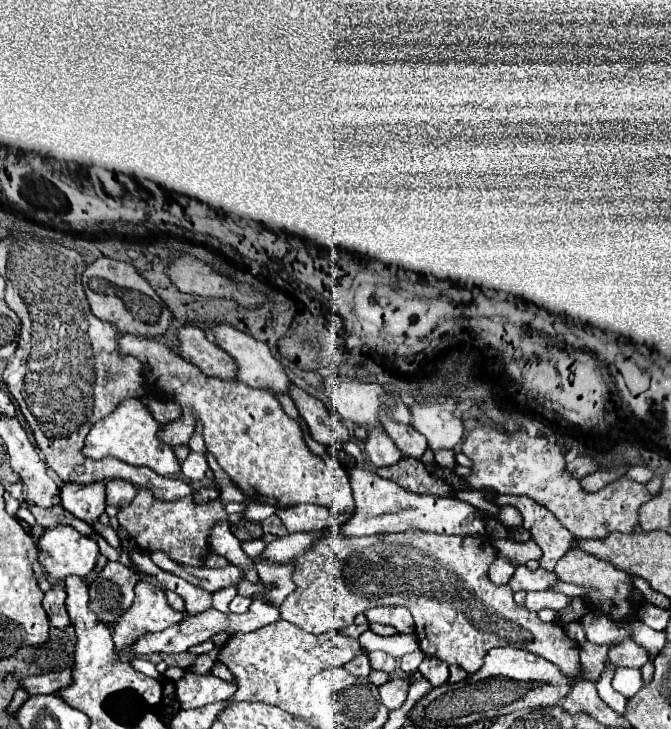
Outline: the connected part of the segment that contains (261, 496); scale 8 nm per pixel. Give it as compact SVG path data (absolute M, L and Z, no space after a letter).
M124 334L118 338L118 354L134 356L142 364L152 396L174 400L182 408L180 418L160 426L158 438L166 446L188 446L196 422L200 420L208 452L212 452L220 468L250 500L256 498L274 508L296 504L318 504L336 512L352 512L356 508L342 464L336 458L312 454L302 440L298 422L292 420L268 392L252 390L242 382L212 380L160 340Z

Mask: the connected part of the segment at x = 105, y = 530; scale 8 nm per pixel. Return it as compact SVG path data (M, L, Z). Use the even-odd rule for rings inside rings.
M96 522L96 524L92 524L92 526L94 526L94 530L103 536L112 547L116 548L116 550L122 550L120 538L118 538L116 531L112 528L111 525L105 526L100 524L100 522Z

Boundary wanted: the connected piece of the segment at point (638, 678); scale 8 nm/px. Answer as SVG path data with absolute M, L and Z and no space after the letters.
M618 668L612 680L614 690L618 690L622 696L630 698L642 688L642 674L638 668Z

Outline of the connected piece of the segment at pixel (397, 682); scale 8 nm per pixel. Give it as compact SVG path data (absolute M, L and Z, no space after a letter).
M390 678L384 686L380 686L380 698L382 698L382 704L388 708L388 710L396 710L404 704L406 700L406 690L408 690L410 682L408 680L402 680L402 678Z

